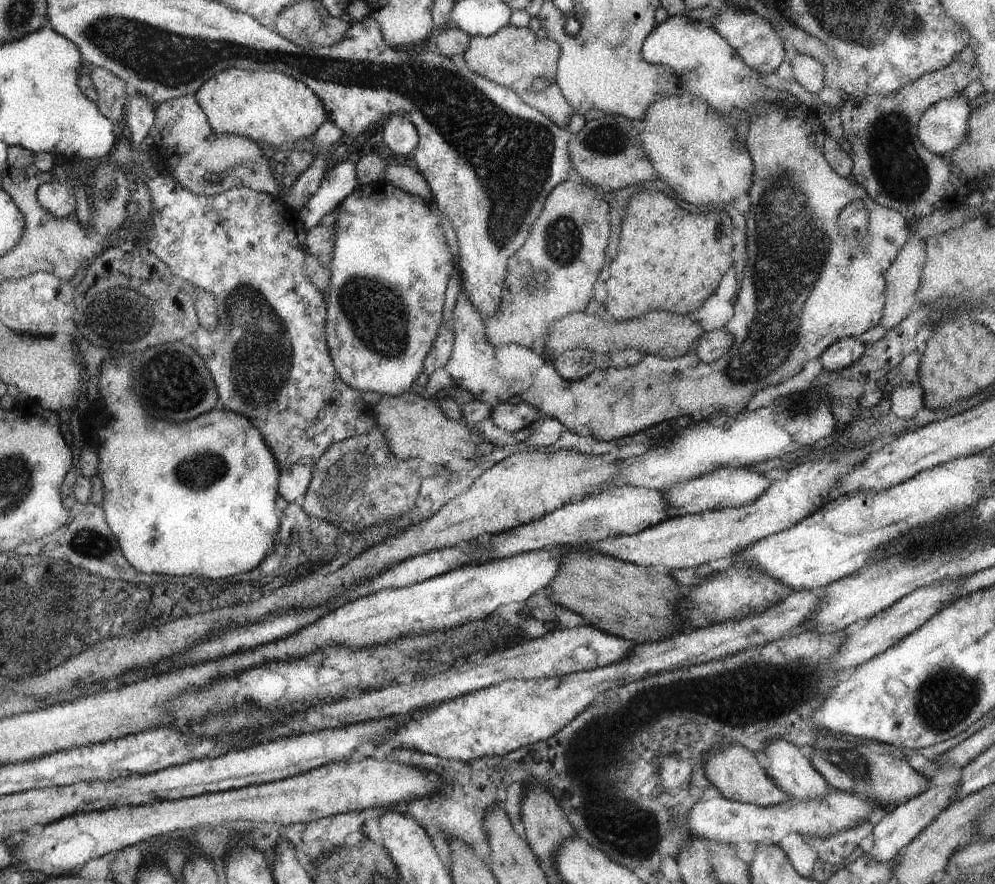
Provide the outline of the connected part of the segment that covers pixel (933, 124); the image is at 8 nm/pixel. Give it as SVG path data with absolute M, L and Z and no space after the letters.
M962 93L932 104L921 116L917 127L918 138L926 150L934 154L950 154L968 140L968 122L973 112L970 101Z

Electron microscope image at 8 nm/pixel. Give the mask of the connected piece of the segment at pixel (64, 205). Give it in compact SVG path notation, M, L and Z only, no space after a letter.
M56 163L50 174L52 174L50 182L42 183L37 190L40 206L56 218L74 217L74 190L70 190L70 182L66 182L68 177L62 165Z

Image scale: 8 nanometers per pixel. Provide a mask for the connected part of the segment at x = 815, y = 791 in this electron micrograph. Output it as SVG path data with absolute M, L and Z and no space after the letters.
M772 738L762 752L768 759L765 774L791 798L814 800L833 790L794 743Z

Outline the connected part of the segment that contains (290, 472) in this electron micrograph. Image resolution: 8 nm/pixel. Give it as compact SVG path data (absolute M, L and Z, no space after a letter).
M292 463L282 466L278 478L279 495L288 503L294 503L296 498L304 496L312 480L312 469L309 466Z

